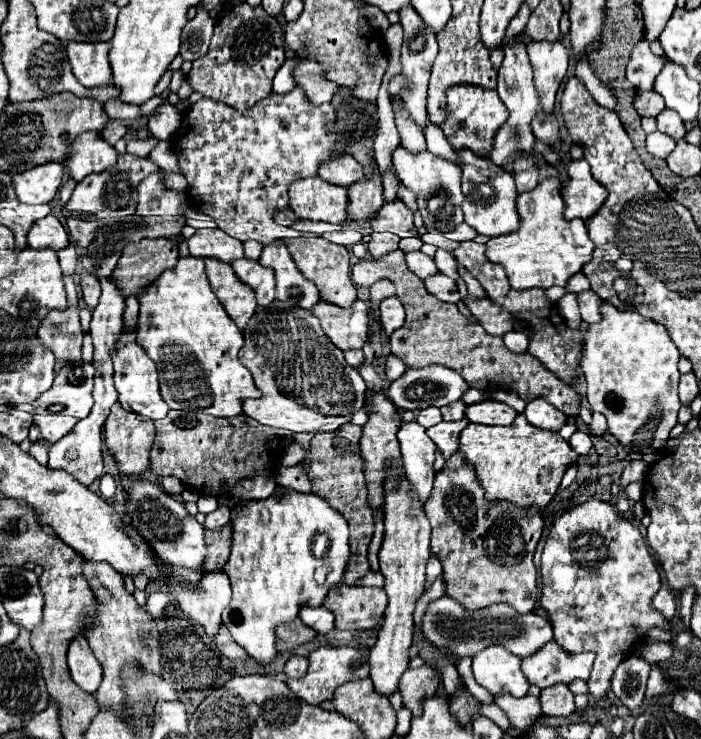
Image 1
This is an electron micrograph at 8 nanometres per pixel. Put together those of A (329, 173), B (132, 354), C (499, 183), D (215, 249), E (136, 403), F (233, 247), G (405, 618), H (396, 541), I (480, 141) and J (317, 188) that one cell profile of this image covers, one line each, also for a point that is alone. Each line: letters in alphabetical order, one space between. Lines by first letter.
A
B E
C
D F
G H
I
J

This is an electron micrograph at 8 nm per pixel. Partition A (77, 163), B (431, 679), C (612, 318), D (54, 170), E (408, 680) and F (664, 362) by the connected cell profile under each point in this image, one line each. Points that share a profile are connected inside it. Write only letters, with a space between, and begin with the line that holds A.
A
B E
C F
D

